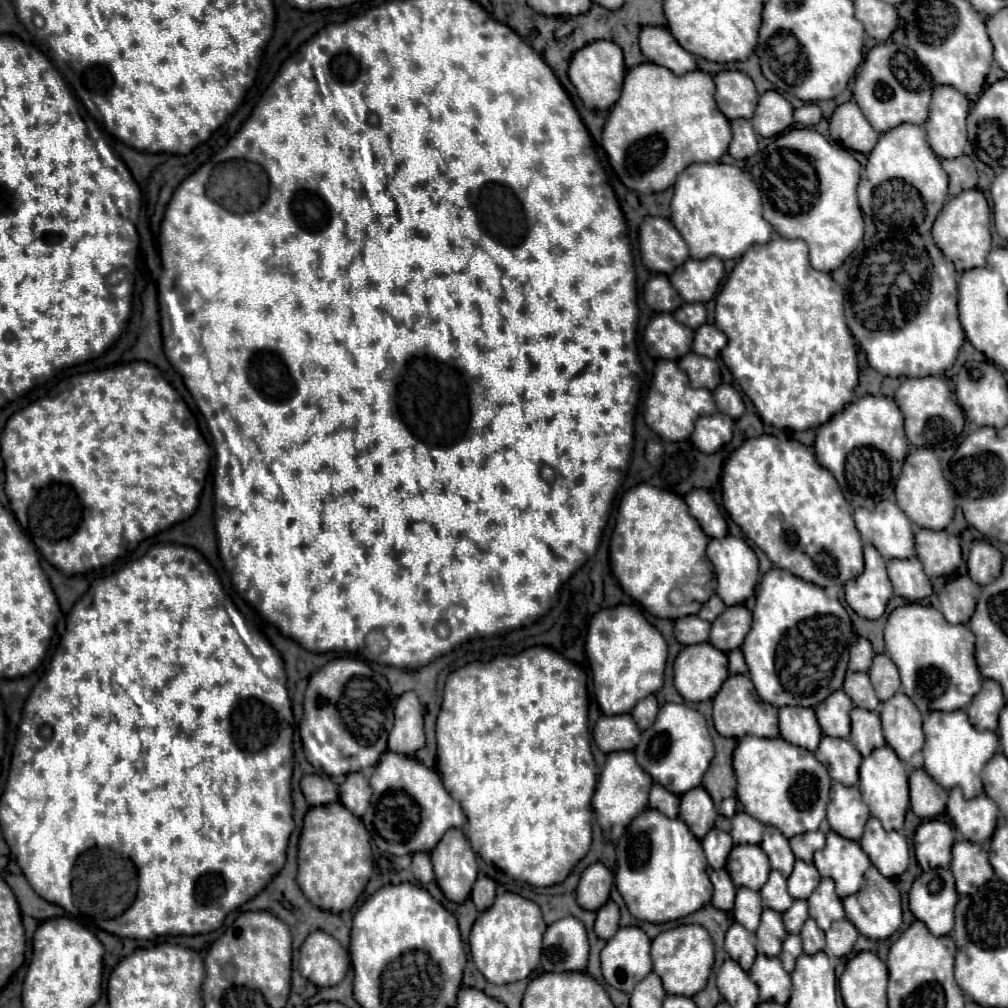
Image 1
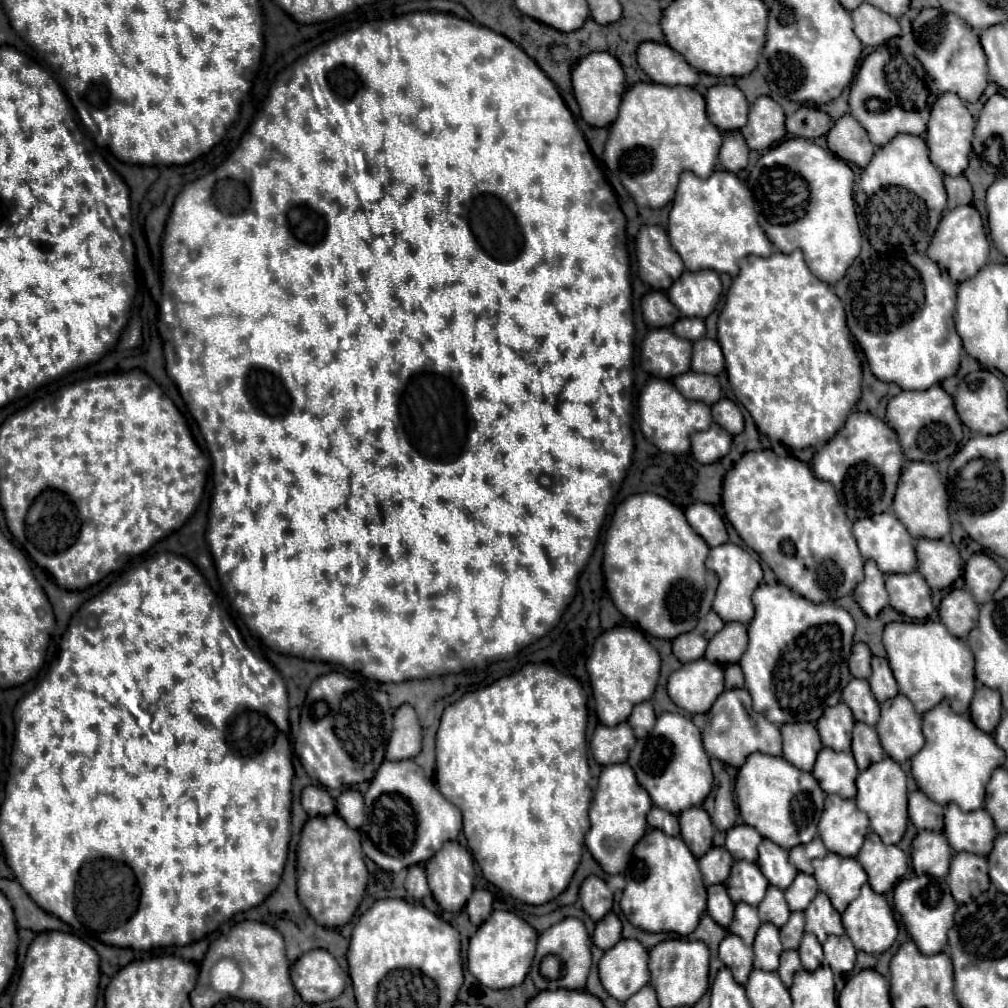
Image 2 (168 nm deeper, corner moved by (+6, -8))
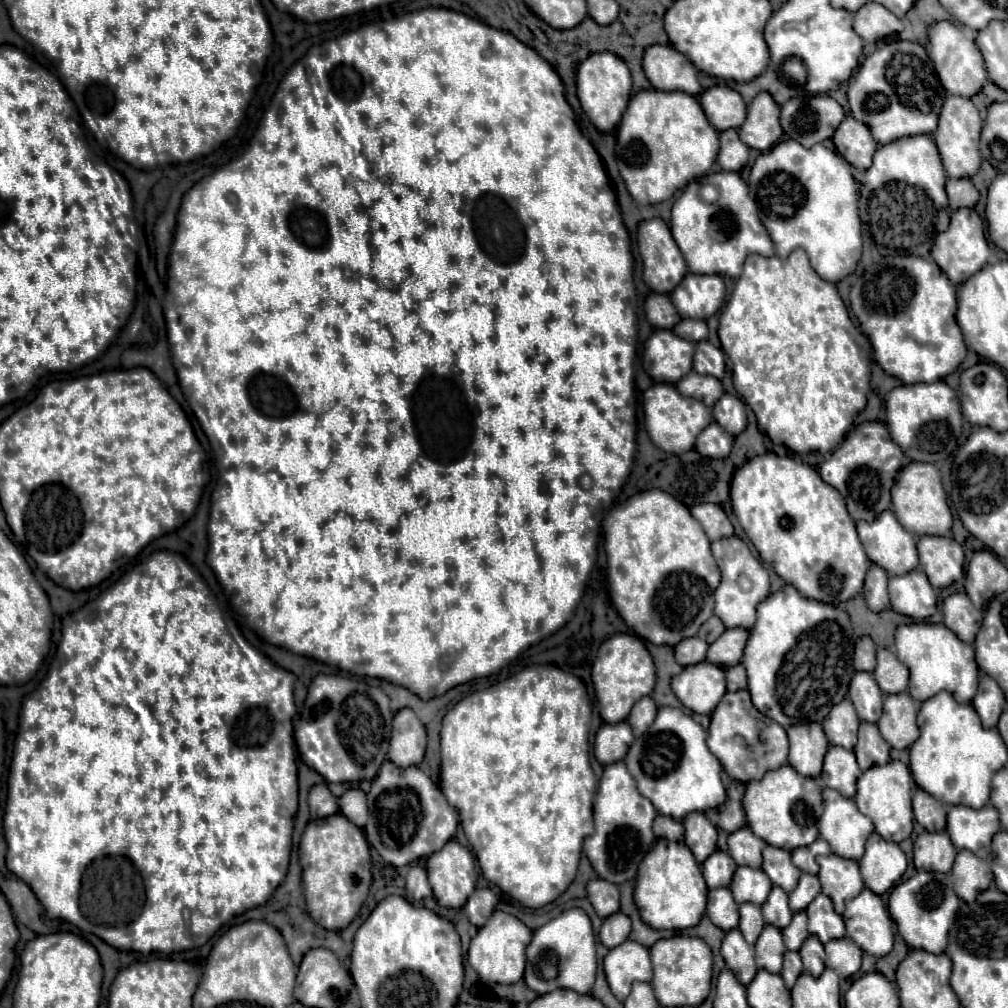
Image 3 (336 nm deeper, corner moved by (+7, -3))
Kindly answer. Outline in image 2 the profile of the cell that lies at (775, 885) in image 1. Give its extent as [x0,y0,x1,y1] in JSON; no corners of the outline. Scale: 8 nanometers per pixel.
[758,886,790,928]

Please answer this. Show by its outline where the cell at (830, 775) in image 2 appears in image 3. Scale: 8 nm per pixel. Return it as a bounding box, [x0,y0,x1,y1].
[823,747,861,797]

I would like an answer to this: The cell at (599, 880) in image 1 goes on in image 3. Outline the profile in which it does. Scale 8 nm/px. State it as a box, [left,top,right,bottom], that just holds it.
[587,879,619,919]

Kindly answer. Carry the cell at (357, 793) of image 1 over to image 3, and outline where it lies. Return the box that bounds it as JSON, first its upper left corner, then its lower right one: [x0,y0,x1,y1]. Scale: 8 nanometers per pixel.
[339,787,367,827]

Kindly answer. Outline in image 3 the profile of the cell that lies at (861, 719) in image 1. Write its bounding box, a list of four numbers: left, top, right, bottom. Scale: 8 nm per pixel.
[855,723,891,771]

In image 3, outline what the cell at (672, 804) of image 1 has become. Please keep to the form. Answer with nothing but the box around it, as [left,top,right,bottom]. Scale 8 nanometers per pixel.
[653,815,683,841]

